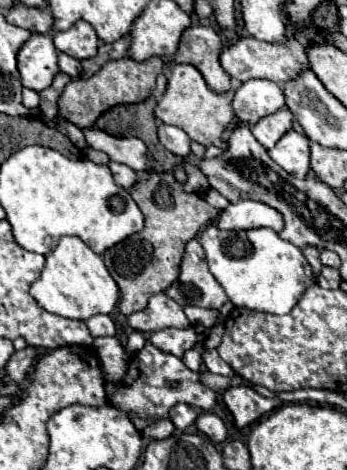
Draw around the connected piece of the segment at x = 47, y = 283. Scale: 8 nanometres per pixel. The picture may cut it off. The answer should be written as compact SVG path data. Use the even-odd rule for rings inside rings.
M65 235L57 247L45 255L45 269L41 277L31 285L31 295L49 313L87 321L93 315L109 315L119 303L119 287L109 275L103 257L97 255L83 239Z

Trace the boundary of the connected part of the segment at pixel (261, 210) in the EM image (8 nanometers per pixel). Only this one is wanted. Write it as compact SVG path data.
M239 199L239 203L229 203L227 209L223 209L217 217L219 229L253 229L253 227L271 227L277 233L283 229L283 215L275 211L273 207L267 207L267 203L259 203L255 199Z

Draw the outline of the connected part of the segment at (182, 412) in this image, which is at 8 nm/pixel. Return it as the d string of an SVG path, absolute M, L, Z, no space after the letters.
M175 405L171 409L171 421L177 429L185 429L193 425L195 419L197 419L197 411L191 405Z

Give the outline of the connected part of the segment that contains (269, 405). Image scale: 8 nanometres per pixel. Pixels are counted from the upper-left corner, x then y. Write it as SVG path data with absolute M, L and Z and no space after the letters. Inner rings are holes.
M231 387L231 389L223 391L223 401L229 407L229 411L233 413L237 427L245 427L245 425L261 419L263 415L275 411L277 407L281 407L281 399L261 397L257 391L249 389L249 387Z

